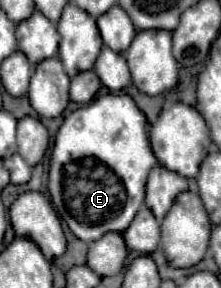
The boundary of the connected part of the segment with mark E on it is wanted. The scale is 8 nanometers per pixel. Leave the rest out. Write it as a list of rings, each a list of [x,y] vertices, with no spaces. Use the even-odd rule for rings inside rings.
[[[118,93],[102,95],[94,99],[90,105],[70,113],[56,133],[50,157],[50,183],[48,183],[52,205],[56,213],[66,221],[70,231],[82,241],[96,241],[110,231],[122,233],[128,229],[134,215],[144,203],[144,187],[148,171],[154,165],[156,157],[148,141],[146,115],[138,109],[138,105],[130,95]]]

